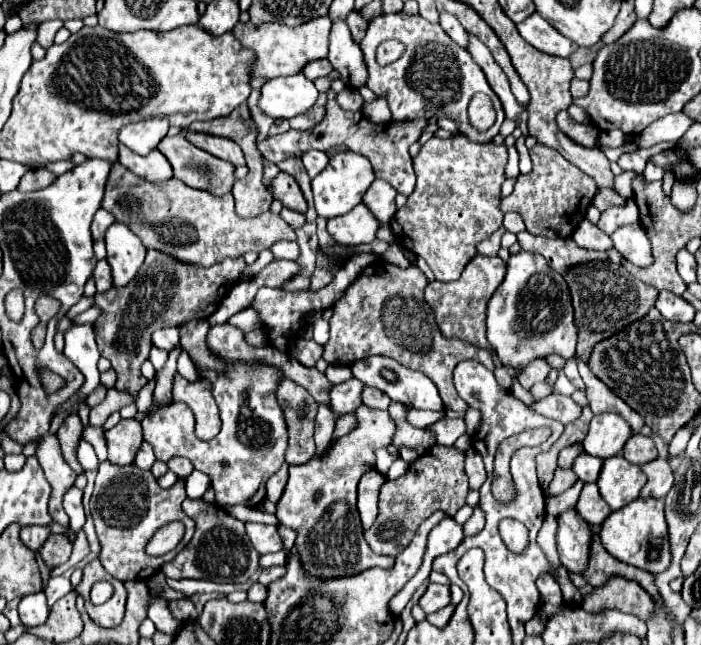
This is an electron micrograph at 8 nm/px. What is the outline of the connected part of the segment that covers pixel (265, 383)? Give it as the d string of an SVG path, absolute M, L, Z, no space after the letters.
M222 361L227 368L223 375L197 367L200 378L208 378L214 386L212 394L216 398L216 404L220 408L220 418L222 418L222 430L218 432L218 436L214 436L212 440L200 440L194 434L194 414L186 408L186 404L168 404L168 406L162 406L156 414L148 414L141 421L142 432L144 432L144 440L154 448L154 454L158 460L168 462L170 458L186 456L196 470L208 474L212 490L216 494L216 504L258 506L266 498L266 488L264 488L266 480L274 472L278 472L278 468L284 462L284 452L288 448L288 430L284 424L284 414L276 404L276 396L272 396L272 388L276 388L276 380L280 380L280 372L272 372L272 366L262 363L248 366L243 362L229 364Z

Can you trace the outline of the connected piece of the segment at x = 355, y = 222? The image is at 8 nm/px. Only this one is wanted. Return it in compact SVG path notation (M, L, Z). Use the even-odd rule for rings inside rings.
M358 204L348 214L336 216L328 220L328 232L330 236L346 246L358 246L368 244L376 238L376 232L380 228L380 222L372 216L366 204Z

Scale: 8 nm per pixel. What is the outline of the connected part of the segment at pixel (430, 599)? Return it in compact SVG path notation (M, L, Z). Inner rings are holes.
M432 584L426 588L426 594L420 598L420 606L426 614L432 614L450 604L450 588L442 584Z

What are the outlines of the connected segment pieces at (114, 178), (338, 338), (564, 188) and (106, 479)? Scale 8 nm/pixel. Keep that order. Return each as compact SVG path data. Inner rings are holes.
M120 162L114 164L102 208L112 212L118 222L126 224L148 248L168 252L178 260L212 266L218 260L242 256L250 250L262 252L280 240L296 240L296 232L274 212L264 212L256 218L242 220L234 212L234 198L212 196L210 192L196 190L184 182L170 178L164 182L148 182L134 176Z
M378 260L360 272L360 276L346 288L344 296L334 304L330 318L330 340L324 346L324 360L336 366L352 366L356 360L370 354L382 354L396 358L400 364L424 372L438 388L446 410L464 414L468 406L456 396L452 384L452 370L460 360L482 360L488 370L494 370L490 350L478 348L458 338L446 338L436 320L434 310L424 300L424 288L428 280L420 268L398 268L384 260Z
M536 144L530 150L534 168L526 176L518 176L514 184L514 192L508 198L500 200L500 210L506 212L518 212L524 218L526 230L534 236L546 236L546 238L570 238L582 218L586 216L588 206L592 204L592 198L598 190L596 182L580 172L574 164L568 164L560 152L552 152L552 148L544 148L542 144Z
M108 460L100 464L98 476L96 476L96 486L94 494L90 500L90 510L92 518L96 524L96 532L102 544L100 550L100 562L108 574L112 574L116 580L126 582L126 580L148 580L150 576L158 574L164 562L170 562L192 538L194 534L194 520L188 518L182 512L182 502L186 498L184 490L184 480L178 480L170 490L162 490L152 476L152 472L138 470L136 466L124 466L118 468L116 464L110 464ZM128 506L128 510L124 508ZM180 520L186 526L186 536L178 544L176 550L164 554L164 556L146 556L144 546L152 538L152 534L168 524ZM154 564L154 566L152 566Z

